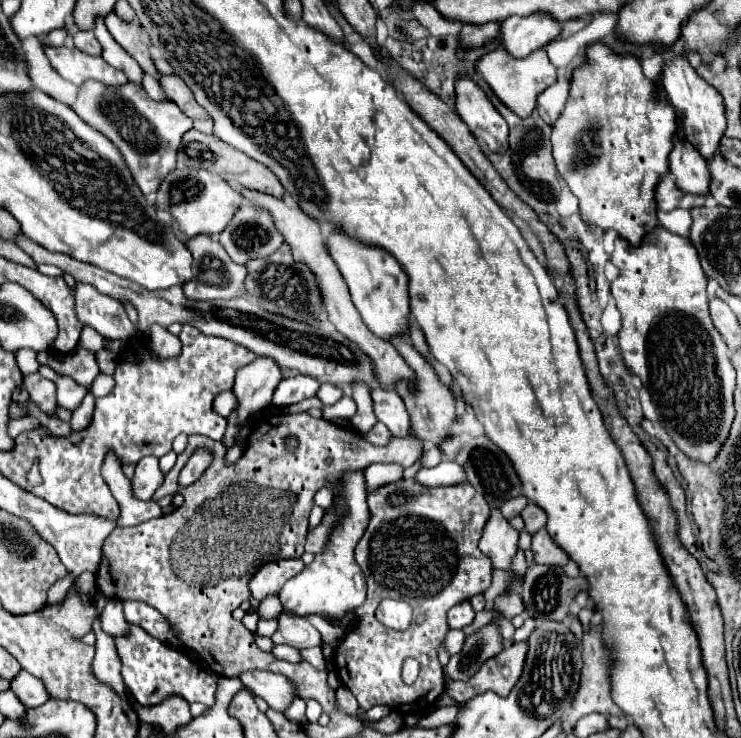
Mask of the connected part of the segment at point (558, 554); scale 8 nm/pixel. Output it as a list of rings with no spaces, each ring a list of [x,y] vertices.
[[[546,528],[538,530],[532,536],[532,552],[534,552],[534,562],[538,562],[538,564],[558,564],[558,566],[564,566],[570,560],[570,556],[550,538]]]

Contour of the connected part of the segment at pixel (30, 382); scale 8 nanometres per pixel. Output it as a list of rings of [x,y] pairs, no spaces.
[[[28,374],[24,376],[22,386],[30,392],[30,398],[48,414],[54,414],[56,408],[56,384],[48,378],[42,378],[40,374]]]

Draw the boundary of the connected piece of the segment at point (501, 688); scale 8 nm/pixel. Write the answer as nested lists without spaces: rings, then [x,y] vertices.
[[[514,642],[512,646],[504,648],[498,656],[484,662],[476,676],[472,676],[468,682],[450,682],[448,694],[456,702],[466,702],[488,690],[496,692],[498,696],[508,696],[508,692],[520,678],[524,666],[524,652],[526,642]]]

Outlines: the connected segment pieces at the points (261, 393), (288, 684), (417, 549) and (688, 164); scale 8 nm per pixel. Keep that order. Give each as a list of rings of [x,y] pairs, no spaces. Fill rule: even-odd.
[[[258,356],[248,366],[240,368],[236,372],[236,384],[234,394],[238,396],[240,406],[228,416],[228,430],[222,438],[224,446],[232,446],[234,434],[238,432],[240,424],[256,410],[266,408],[272,402],[274,390],[282,380],[282,370],[276,364],[276,360],[268,356]]]
[[[254,670],[254,672],[244,672],[240,674],[240,680],[244,686],[252,688],[256,696],[264,698],[268,706],[276,712],[286,712],[288,706],[298,698],[298,688],[296,684],[282,674],[276,672],[266,672],[266,670]]]
[[[414,478],[398,480],[376,488],[374,492],[368,494],[368,506],[370,506],[370,524],[356,546],[356,560],[368,580],[368,598],[356,610],[358,626],[350,630],[344,642],[336,648],[334,658],[336,658],[338,676],[342,684],[350,688],[350,692],[356,696],[358,704],[364,710],[370,710],[376,704],[386,704],[396,712],[408,714],[416,710],[418,714],[424,714],[444,692],[444,676],[442,676],[442,666],[438,662],[438,648],[450,628],[446,622],[446,612],[454,604],[464,602],[474,594],[484,592],[490,586],[492,562],[478,548],[482,530],[490,518],[490,506],[484,500],[484,496],[480,496],[468,482],[458,486],[448,486],[448,488],[428,488],[416,482]],[[384,598],[400,598],[404,602],[410,602],[414,608],[414,616],[426,614],[424,622],[410,624],[410,628],[404,632],[386,628],[374,618],[374,610]],[[408,656],[420,662],[420,674],[412,686],[406,686],[400,678],[402,662]]]
[[[674,136],[674,148],[670,154],[670,172],[676,178],[676,186],[682,192],[708,196],[710,194],[710,172],[708,162],[692,148],[692,144],[682,144]]]

